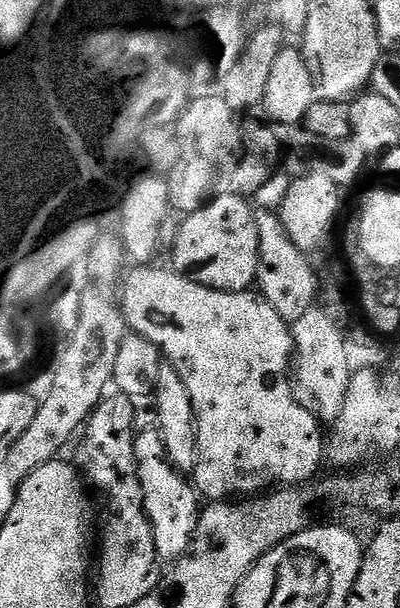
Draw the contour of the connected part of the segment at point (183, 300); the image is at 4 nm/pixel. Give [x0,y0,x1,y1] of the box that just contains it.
[120,267,324,503]

